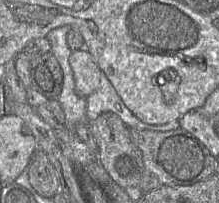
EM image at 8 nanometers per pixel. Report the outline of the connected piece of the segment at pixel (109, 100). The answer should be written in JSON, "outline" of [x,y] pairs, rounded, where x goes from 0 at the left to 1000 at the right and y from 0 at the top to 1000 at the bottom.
{"outline":[[[461,355],[447,438],[393,483],[397,591],[429,596],[457,562],[516,552],[589,626],[630,640],[763,650],[822,626],[817,591],[744,616],[685,616],[630,586],[566,512],[479,360]]]}

